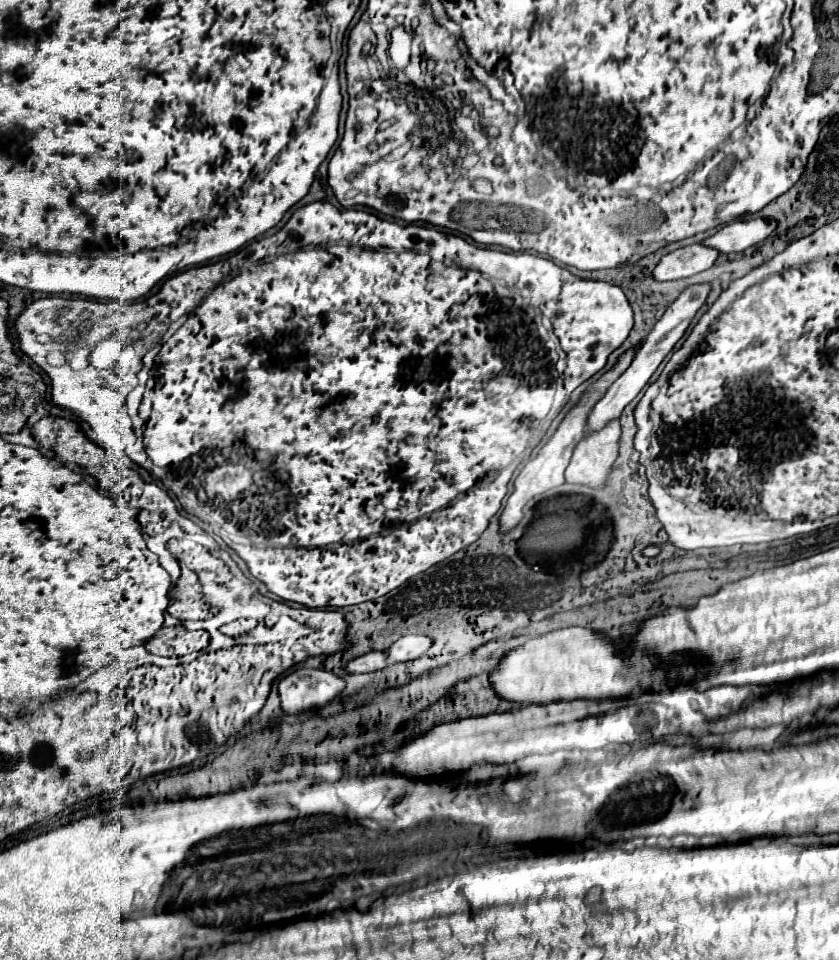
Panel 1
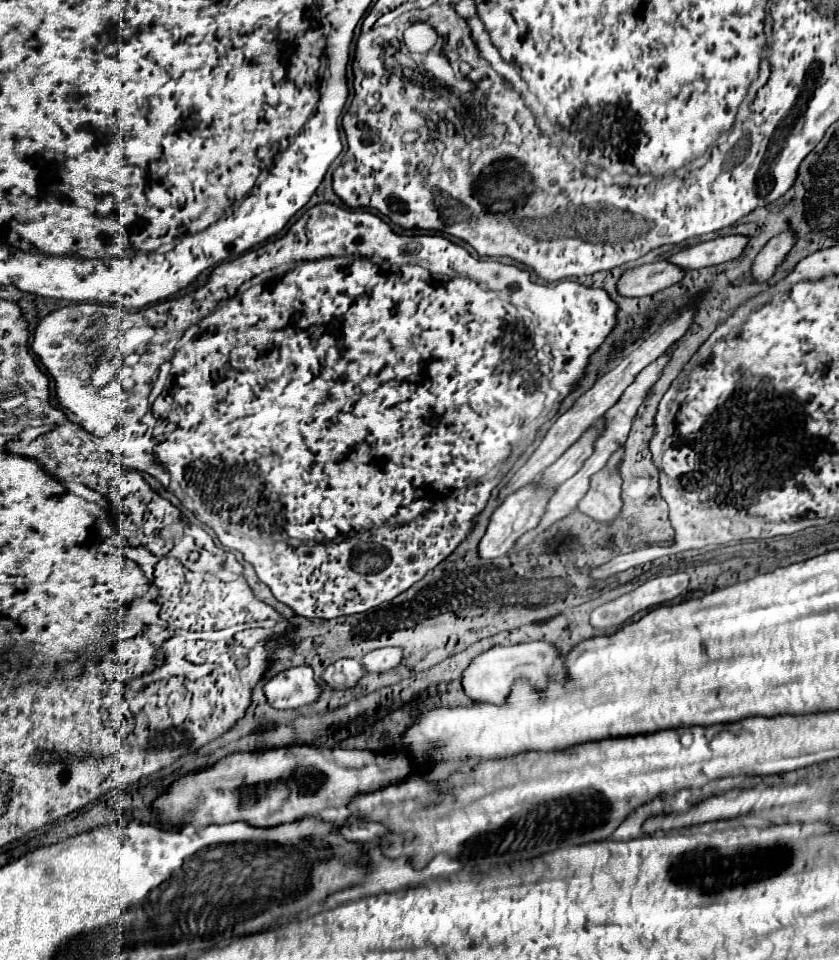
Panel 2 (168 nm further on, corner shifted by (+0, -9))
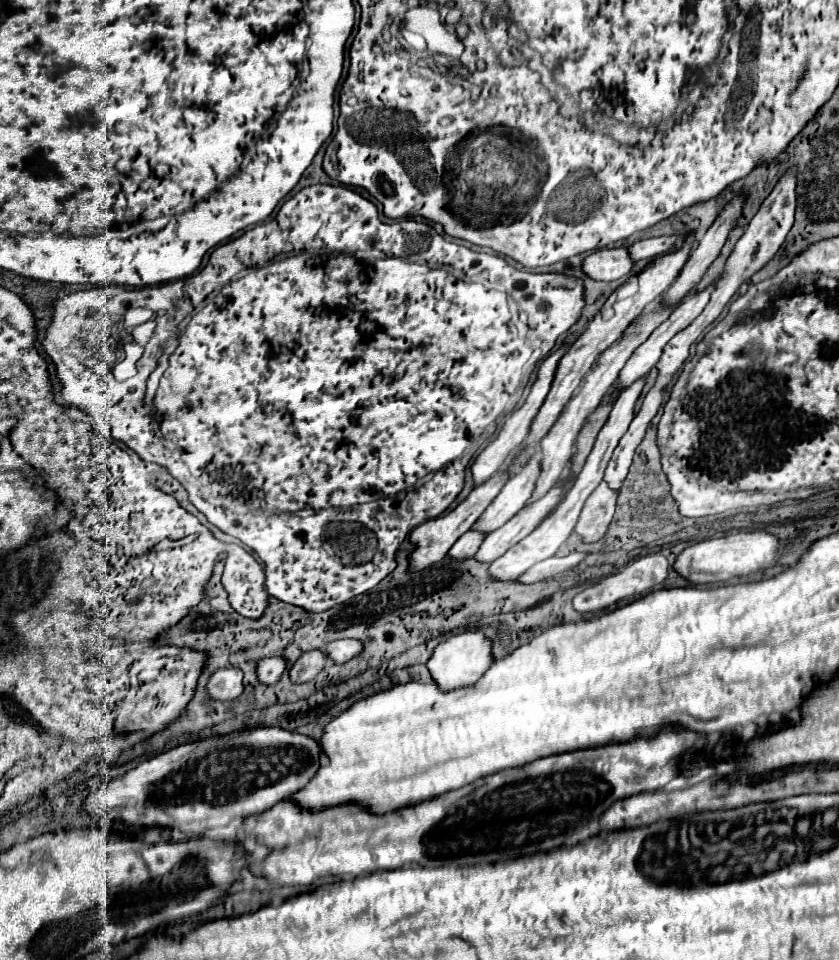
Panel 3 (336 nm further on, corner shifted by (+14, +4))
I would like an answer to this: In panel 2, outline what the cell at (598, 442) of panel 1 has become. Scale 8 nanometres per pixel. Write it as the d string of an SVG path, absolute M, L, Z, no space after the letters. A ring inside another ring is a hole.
M620 447L610 455L604 469L600 469L590 479L590 489L578 503L578 509L594 517L596 521L612 521L622 507L622 499L620 499L622 479L618 471L620 469L618 463L622 461L622 455L624 455L624 447Z

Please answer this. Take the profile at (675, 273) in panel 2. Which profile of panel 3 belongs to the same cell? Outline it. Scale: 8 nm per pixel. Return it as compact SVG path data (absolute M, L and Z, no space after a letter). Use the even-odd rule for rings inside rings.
M600 248L588 254L582 262L582 270L592 280L612 282L626 276L632 268L632 260L628 258L626 248Z

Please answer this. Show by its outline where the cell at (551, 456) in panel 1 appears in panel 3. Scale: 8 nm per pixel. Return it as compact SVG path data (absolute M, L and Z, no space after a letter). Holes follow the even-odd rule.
M468 530L468 534L462 534L456 540L456 544L450 548L450 552L448 552L450 560L452 562L464 562L464 560L472 558L476 554L476 550L480 548L482 540L484 540L484 534L474 532L474 530Z

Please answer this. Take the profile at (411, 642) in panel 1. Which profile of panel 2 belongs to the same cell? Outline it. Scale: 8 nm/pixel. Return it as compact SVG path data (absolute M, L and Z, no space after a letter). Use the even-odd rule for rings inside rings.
M386 647L386 649L376 649L368 653L362 663L366 663L366 671L392 671L400 665L404 657L404 651L400 647Z

